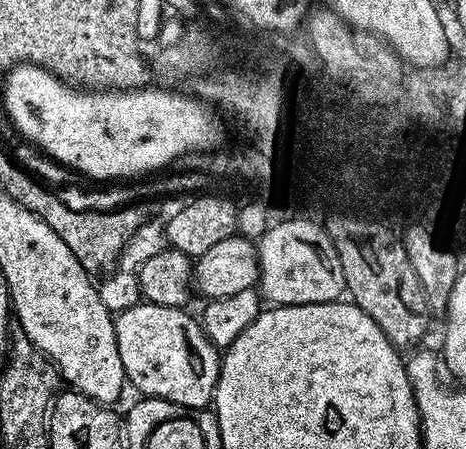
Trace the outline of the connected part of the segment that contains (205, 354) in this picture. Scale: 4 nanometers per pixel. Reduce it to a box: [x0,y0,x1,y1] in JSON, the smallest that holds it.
[113,301,222,409]

